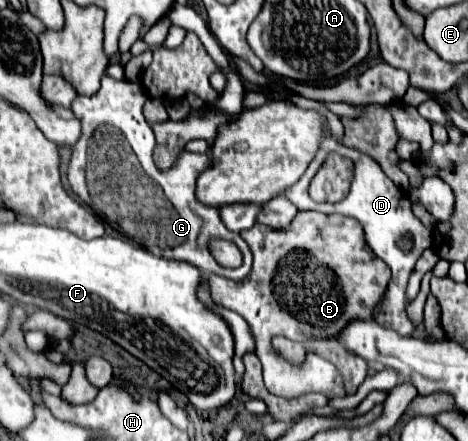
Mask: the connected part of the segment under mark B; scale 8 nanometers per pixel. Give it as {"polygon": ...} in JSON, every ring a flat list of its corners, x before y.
{"polygon":[[298,212,284,230,254,224,240,234,254,254,252,272,240,282,212,274,208,284,212,300,218,306,222,304,224,308,238,312,248,322,256,342,256,356,264,368,268,392,284,398,296,398,308,392,320,392,326,398,346,396,338,368,320,354,308,352,302,368,274,366,270,338,286,336,300,342,328,340,336,338,354,320,374,320,376,308,390,282,390,270,364,242,360,222,336,214]]}

